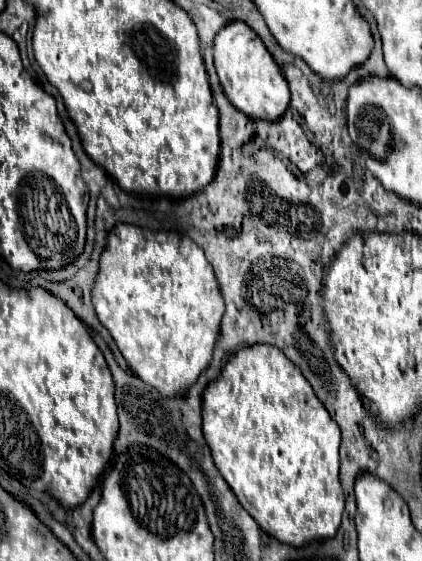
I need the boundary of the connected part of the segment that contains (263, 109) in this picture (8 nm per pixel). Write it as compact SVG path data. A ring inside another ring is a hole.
M231 20L229 24L225 24L215 36L213 54L223 92L237 110L261 120L277 120L279 116L283 116L289 106L287 80L283 78L283 72L275 64L261 38L245 22Z

